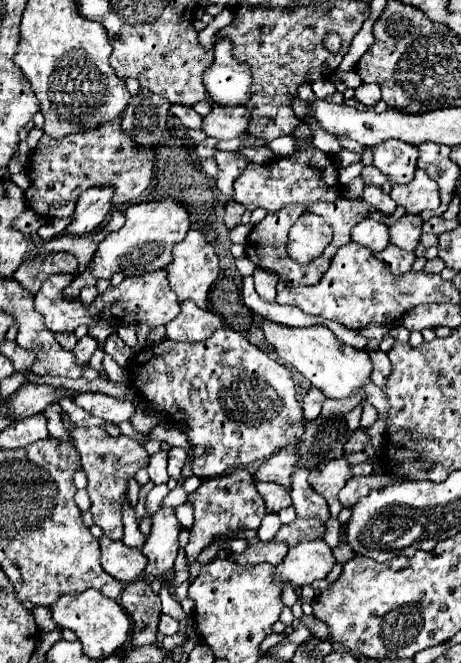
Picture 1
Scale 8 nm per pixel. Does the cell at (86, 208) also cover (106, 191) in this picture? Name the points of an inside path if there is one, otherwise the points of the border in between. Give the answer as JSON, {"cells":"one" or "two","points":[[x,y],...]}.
{"cells":"one","points":[[100,203]]}

